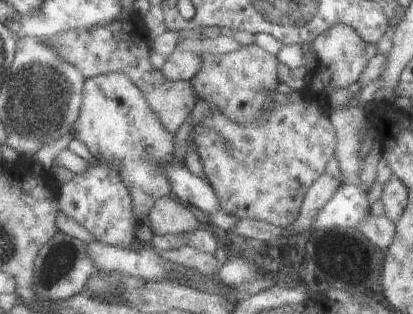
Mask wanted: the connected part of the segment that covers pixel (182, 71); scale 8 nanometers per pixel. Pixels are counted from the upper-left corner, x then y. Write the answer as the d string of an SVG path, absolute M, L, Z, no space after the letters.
M172 49L167 53L166 62L162 65L161 75L166 80L183 80L188 82L203 65L203 57L198 53Z

